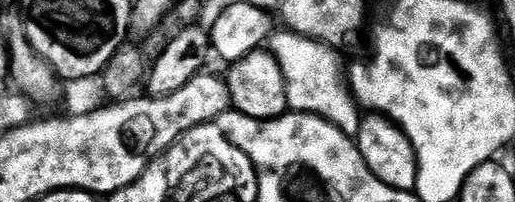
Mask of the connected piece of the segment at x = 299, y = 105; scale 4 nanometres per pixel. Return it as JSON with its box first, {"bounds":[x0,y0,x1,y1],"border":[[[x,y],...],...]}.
{"bounds":[266,30,362,138],"border":[[[287,30],[274,31],[267,41],[266,48],[280,64],[291,111],[320,116],[343,130],[349,138],[358,136],[362,112],[346,83],[345,73],[340,73],[340,60],[336,57],[339,55],[333,49],[318,40]]]}

